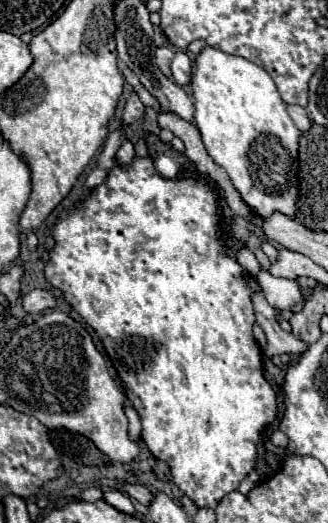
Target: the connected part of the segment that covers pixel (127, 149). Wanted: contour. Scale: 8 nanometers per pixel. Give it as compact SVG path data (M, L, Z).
M123 134L123 142L121 142L121 146L119 146L119 150L117 150L117 160L121 162L121 164L127 164L127 162L131 162L131 158L135 156L135 150L133 150L133 144L129 142L129 138Z

